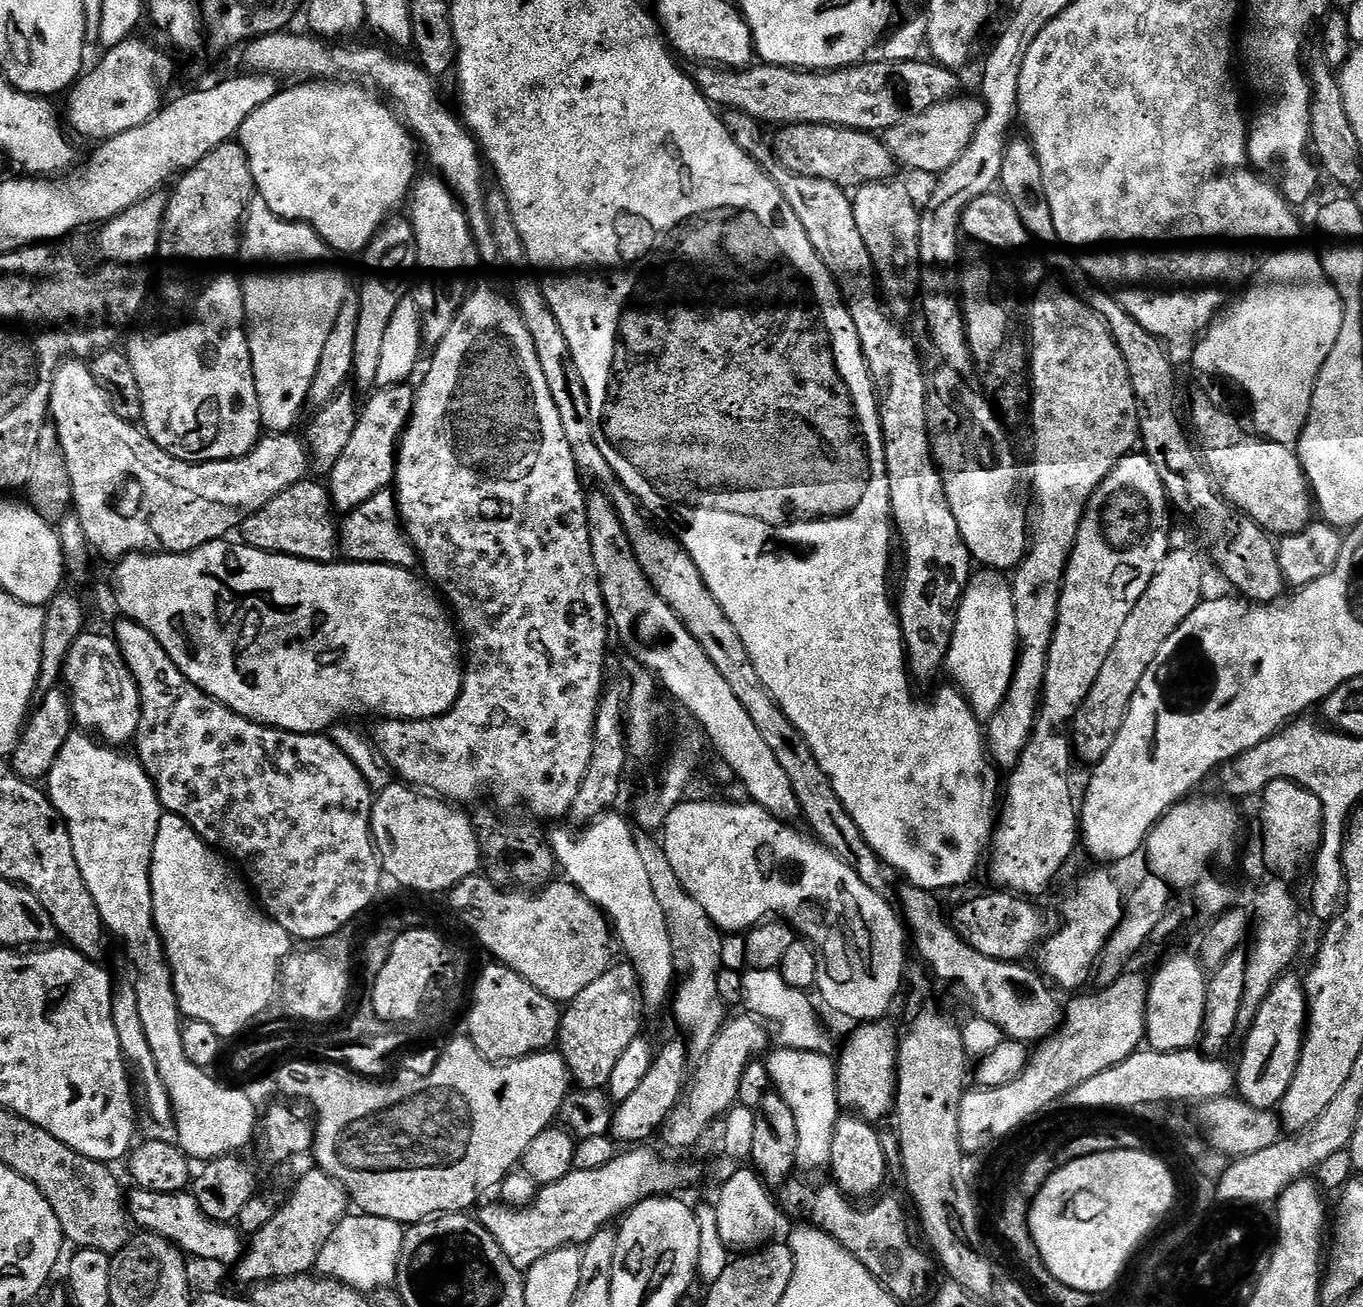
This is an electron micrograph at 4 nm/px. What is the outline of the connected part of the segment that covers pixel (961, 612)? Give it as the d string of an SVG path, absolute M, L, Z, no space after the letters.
M981 567L973 571L968 579L964 597L960 599L960 608L956 611L954 638L950 642L946 661L947 671L952 671L952 676L956 679L955 687L968 699L968 705L972 707L974 715L990 718L1000 709L1010 690L1010 682L1016 669L1017 651L1012 581L1001 569Z

